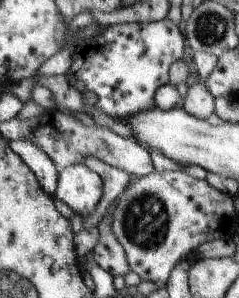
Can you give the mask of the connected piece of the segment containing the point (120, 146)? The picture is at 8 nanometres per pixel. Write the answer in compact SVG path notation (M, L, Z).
M63 108L45 109L42 114L31 120L35 128L34 143L43 149L52 159L56 167L64 168L85 162L86 157L96 157L110 166L126 171L132 177L147 175L155 171L148 149L140 146L134 139L122 137L106 127L94 124L85 126L76 121Z

